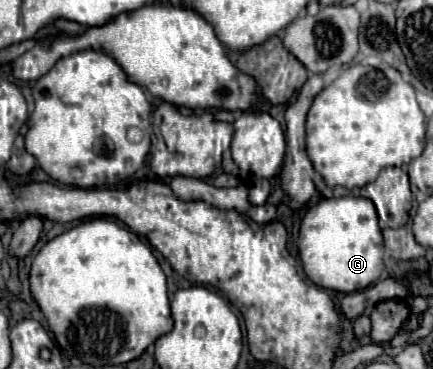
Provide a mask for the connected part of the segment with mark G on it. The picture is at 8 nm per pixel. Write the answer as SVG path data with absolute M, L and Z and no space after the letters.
M323 198L311 206L301 220L297 248L306 277L321 288L357 292L373 284L383 272L383 234L369 198Z

